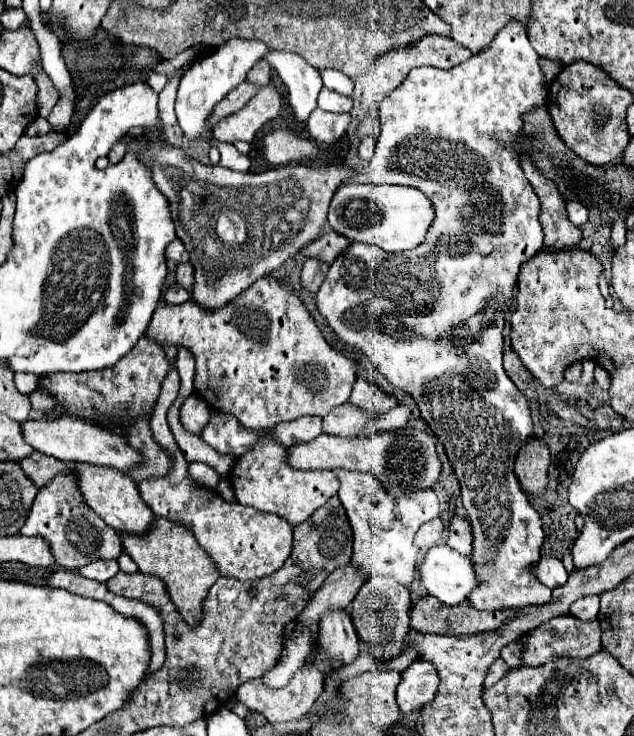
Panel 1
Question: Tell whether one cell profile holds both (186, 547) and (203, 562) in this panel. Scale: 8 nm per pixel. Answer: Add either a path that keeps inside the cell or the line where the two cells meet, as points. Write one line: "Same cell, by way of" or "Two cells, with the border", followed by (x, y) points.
Same cell, by way of (194, 551)

